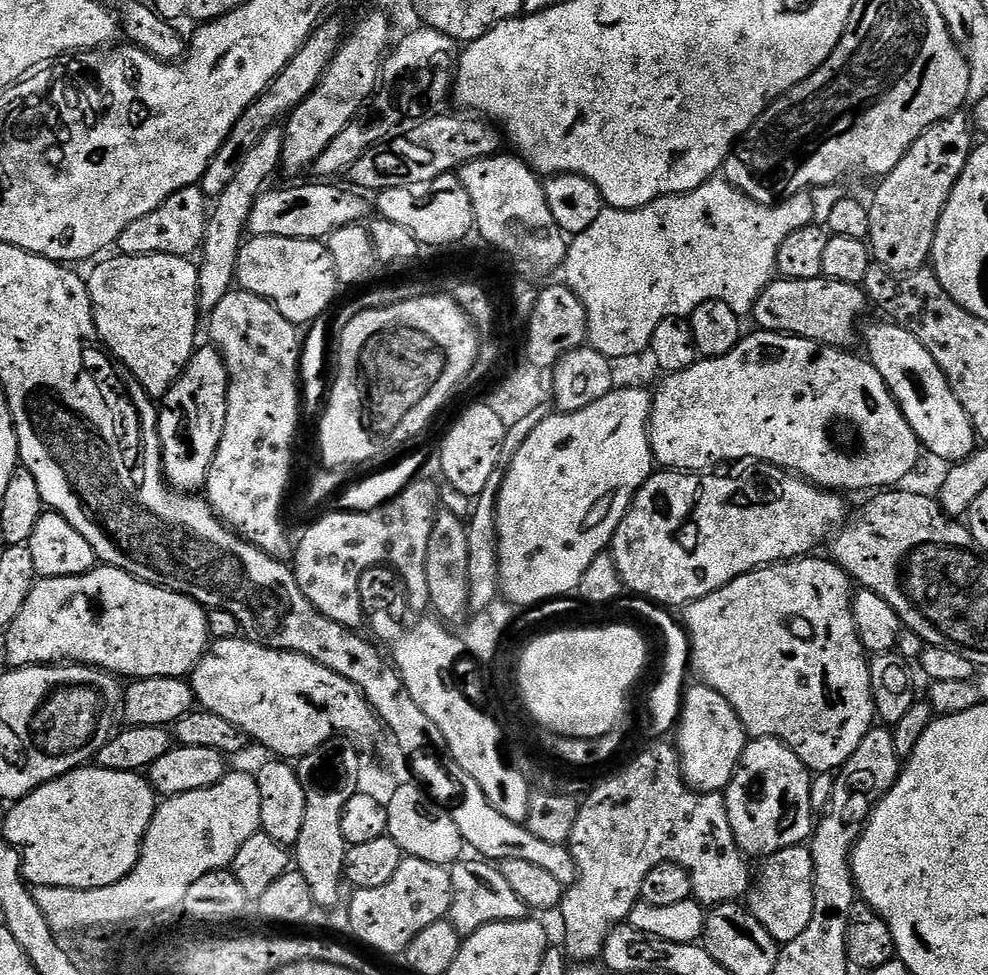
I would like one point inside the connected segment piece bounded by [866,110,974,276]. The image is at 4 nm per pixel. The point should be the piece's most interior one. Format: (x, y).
(904, 212)

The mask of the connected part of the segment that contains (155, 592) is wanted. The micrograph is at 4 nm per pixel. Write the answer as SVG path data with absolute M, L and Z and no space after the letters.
M97 566L81 576L49 576L37 579L30 598L18 610L18 618L6 630L5 654L12 668L31 668L54 664L88 664L117 678L153 680L184 678L196 669L210 643L208 612L204 605L186 594L159 588L131 576L121 568Z

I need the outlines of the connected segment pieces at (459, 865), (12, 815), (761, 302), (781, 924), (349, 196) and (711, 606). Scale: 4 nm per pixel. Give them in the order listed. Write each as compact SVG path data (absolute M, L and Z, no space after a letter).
M483 858L461 859L451 865L452 873L452 905L447 914L454 930L462 938L473 936L482 926L497 924L498 922L514 922L515 920L527 920L530 909L514 889L502 878L499 867L495 863Z
M85 766L83 768L75 768L72 772L62 774L50 782L38 786L33 792L26 794L20 800L15 801L15 803L9 807L12 809L4 816L2 835L4 835L15 848L19 848L20 870L24 873L24 879L28 881L33 889L75 888L77 890L83 890L86 888L114 886L114 882L122 882L122 878L126 878L126 874L130 874L130 870L134 870L134 866L140 857L140 847L146 838L146 830L154 818L157 807L158 794L152 789L152 785L149 784L147 775L138 772L123 772L122 770L106 770L99 766Z
M821 278L819 280L785 280L773 279L768 289L758 298L758 302L752 308L751 319L756 319L755 327L765 332L783 332L790 336L801 336L807 340L813 340L819 344L828 344L831 348L851 349L852 343L857 343L858 328L856 332L856 319L866 309L866 297L863 287L846 282L838 282Z
M805 845L787 847L763 859L746 894L746 906L777 941L795 939L810 924L813 914L813 856Z
M336 182L316 183L320 184L300 184L297 188L276 188L273 192L261 192L254 202L254 208L250 210L248 232L252 236L323 241L330 234L334 234L334 230L342 230L342 226L358 224L369 219L369 201L367 204L359 191L349 190L347 187L339 188L336 185L339 183Z
M801 558L789 560L779 564L769 564L763 568L755 568L752 572L742 574L731 580L726 586L714 590L710 595L694 600L683 609L684 620L682 627L688 635L689 650L691 652L690 668L696 671L696 680L705 684L710 690L722 694L726 702L738 714L745 733L749 737L769 736L781 740L787 748L792 748L798 754L801 762L813 774L832 774L858 750L858 742L866 738L866 734L874 726L877 719L876 707L872 701L872 679L868 669L870 660L864 651L860 635L856 633L856 623L852 617L852 597L854 584L847 572L831 559L812 560L816 558Z

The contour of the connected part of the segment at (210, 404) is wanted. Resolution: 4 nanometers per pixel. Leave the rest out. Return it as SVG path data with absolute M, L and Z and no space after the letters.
M215 346L207 347L197 347L192 353L184 373L162 397L162 407L158 412L164 479L181 494L199 493L207 485L208 471L214 462L218 442L222 442L222 430L226 426L228 371L224 359L220 357L220 351Z

